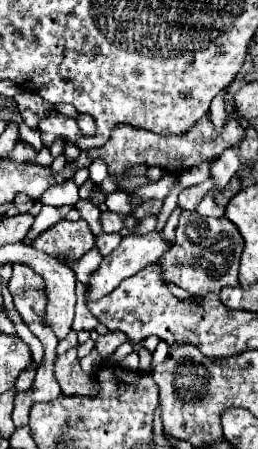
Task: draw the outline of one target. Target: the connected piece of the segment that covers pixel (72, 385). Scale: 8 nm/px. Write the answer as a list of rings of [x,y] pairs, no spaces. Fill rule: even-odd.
[[[74,346],[66,354],[58,356],[56,374],[58,374],[58,384],[62,386],[62,392],[64,394],[82,394],[82,396],[98,394],[98,390],[96,390],[98,384],[94,382],[94,378],[90,374],[82,372],[76,352],[78,352],[78,346]]]

